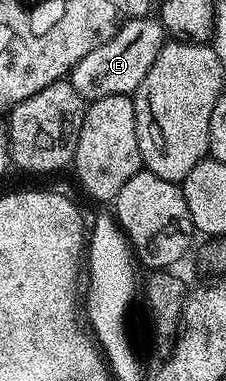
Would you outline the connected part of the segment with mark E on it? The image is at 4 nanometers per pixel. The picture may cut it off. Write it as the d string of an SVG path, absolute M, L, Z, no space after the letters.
M138 18L124 21L110 40L103 42L103 46L91 50L91 54L87 54L75 65L71 73L71 82L81 97L92 102L104 96L124 96L136 92L139 82L145 77L147 70L151 68L155 58L160 54L162 44L166 43L167 40L167 33L161 27L160 19L149 19Z

